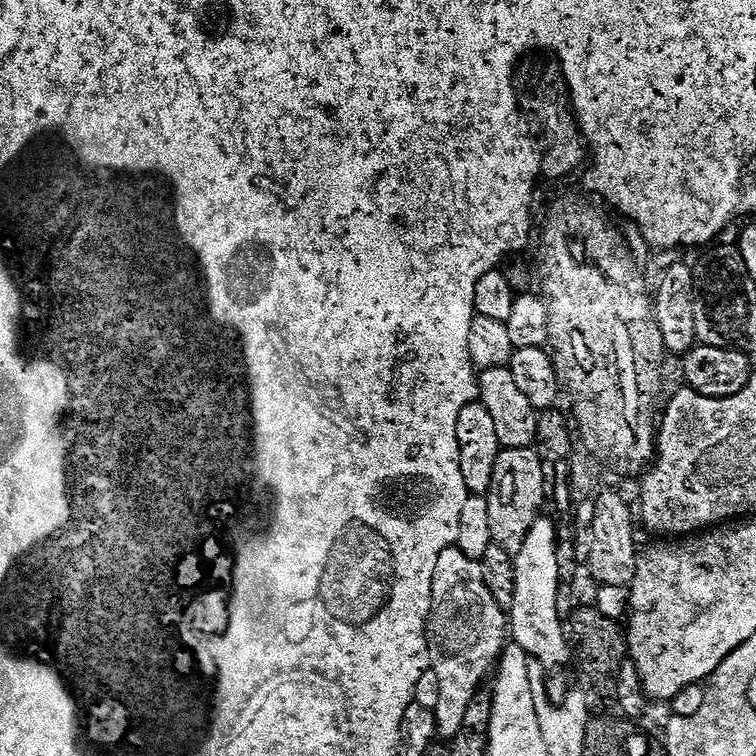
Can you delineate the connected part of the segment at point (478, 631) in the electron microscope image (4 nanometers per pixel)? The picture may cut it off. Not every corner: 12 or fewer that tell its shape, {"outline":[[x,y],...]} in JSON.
{"outline":[[442,550],[432,616],[464,641],[435,665],[436,731],[454,738],[506,647],[477,561]]}

